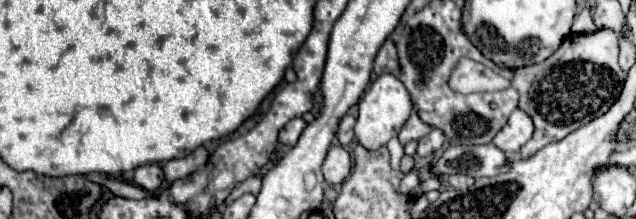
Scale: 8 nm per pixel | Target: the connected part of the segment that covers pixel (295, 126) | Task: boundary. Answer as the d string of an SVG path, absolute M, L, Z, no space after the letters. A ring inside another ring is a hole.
M293 118L293 120L289 120L289 124L279 132L279 140L281 140L283 144L295 146L297 140L299 140L299 136L301 136L301 132L305 130L305 126L307 126L307 122L305 122L303 118Z

